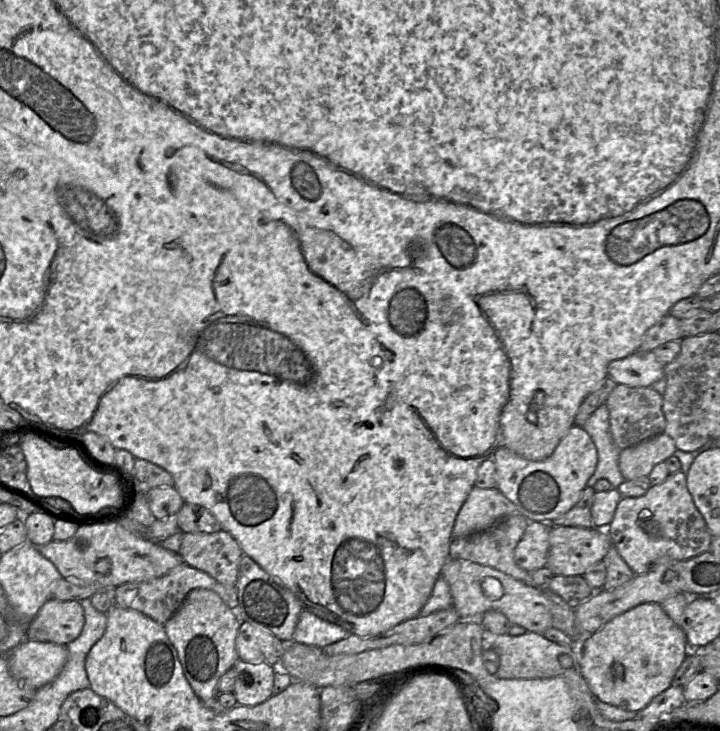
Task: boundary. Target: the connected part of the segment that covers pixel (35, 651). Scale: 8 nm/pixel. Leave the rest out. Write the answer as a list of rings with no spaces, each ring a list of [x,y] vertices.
[[[25,639],[4,655],[8,658],[12,677],[40,689],[58,676],[67,661],[68,652],[65,645]]]

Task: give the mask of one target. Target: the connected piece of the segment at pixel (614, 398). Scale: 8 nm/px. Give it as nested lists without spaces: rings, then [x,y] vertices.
[[[618,384],[605,405],[609,411],[610,433],[619,449],[633,447],[664,432],[666,420],[662,411],[662,395],[652,387],[629,387]]]

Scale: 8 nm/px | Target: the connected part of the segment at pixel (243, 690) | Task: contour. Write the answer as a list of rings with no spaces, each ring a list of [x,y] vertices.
[[[239,659],[231,667],[236,672],[233,694],[237,704],[255,706],[273,696],[276,667],[279,666]]]

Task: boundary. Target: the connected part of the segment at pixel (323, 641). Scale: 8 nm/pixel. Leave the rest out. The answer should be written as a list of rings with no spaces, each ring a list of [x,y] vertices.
[[[303,609],[295,627],[293,641],[323,648],[348,635],[349,633],[342,627]]]

